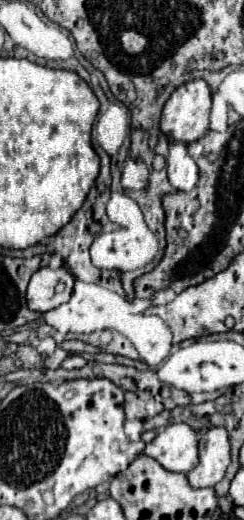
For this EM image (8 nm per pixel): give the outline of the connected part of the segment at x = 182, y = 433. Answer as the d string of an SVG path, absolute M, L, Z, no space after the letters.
M170 424L146 444L146 456L154 458L170 472L190 472L198 464L196 432L188 424Z

